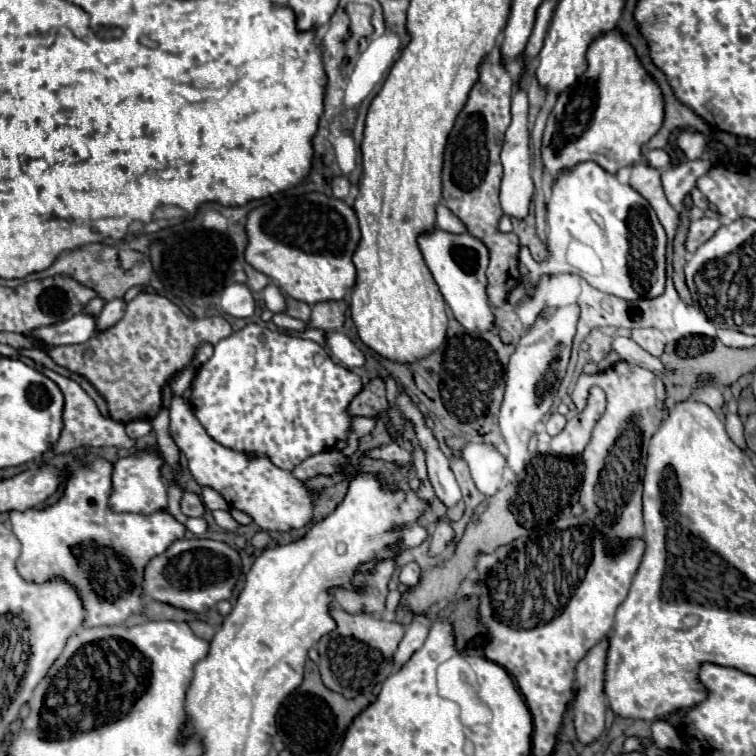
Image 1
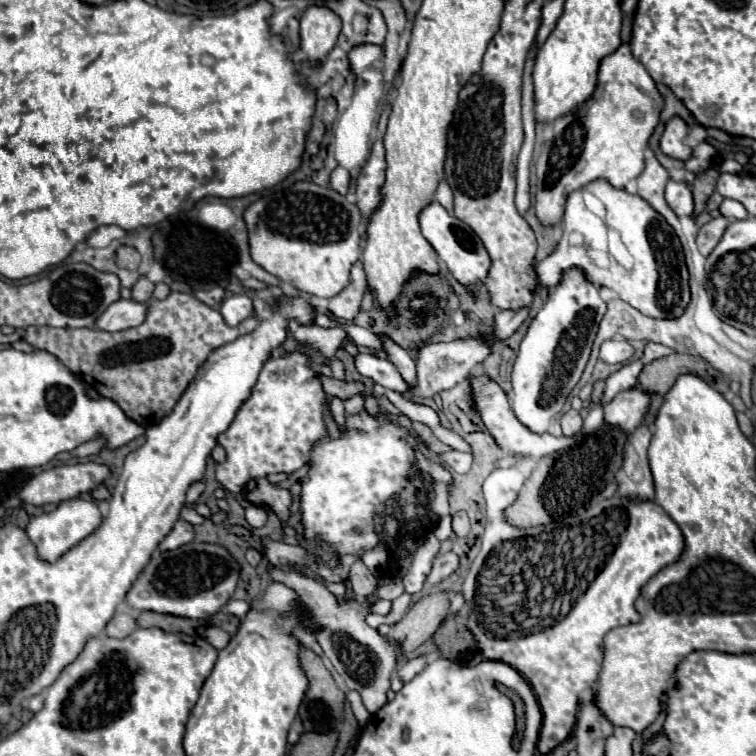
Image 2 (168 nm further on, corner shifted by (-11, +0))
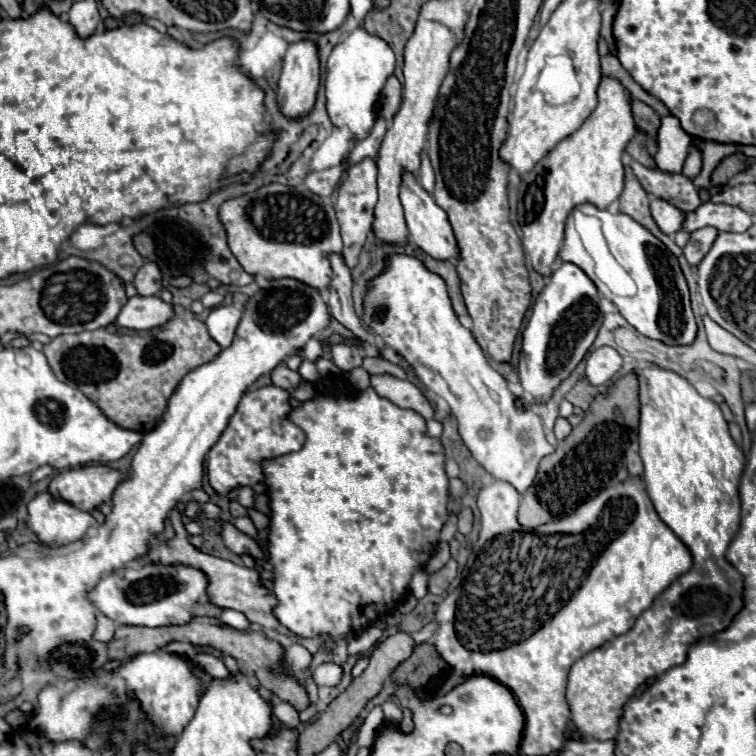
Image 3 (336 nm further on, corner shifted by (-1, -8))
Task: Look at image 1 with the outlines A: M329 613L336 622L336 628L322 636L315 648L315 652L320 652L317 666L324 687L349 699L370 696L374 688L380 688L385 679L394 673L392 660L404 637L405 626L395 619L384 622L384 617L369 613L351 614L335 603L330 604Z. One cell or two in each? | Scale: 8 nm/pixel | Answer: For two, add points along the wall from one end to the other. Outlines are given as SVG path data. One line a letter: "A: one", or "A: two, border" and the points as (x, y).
A: one

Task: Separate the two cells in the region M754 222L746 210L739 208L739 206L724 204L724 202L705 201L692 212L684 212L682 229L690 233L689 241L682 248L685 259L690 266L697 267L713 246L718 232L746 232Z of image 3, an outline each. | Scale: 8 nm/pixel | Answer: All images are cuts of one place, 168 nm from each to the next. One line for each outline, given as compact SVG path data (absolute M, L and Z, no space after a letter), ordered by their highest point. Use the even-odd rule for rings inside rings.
M705 201L700 204L699 207L693 209L692 212L684 212L682 229L687 231L687 233L693 233L694 230L706 227L715 228L718 232L746 232L754 222L750 213L739 208L739 206L724 204L724 202L715 203L712 201Z
M712 227L694 230L693 233L690 233L689 241L682 248L685 259L690 266L697 267L703 261L711 246L713 246L717 235L718 230Z

